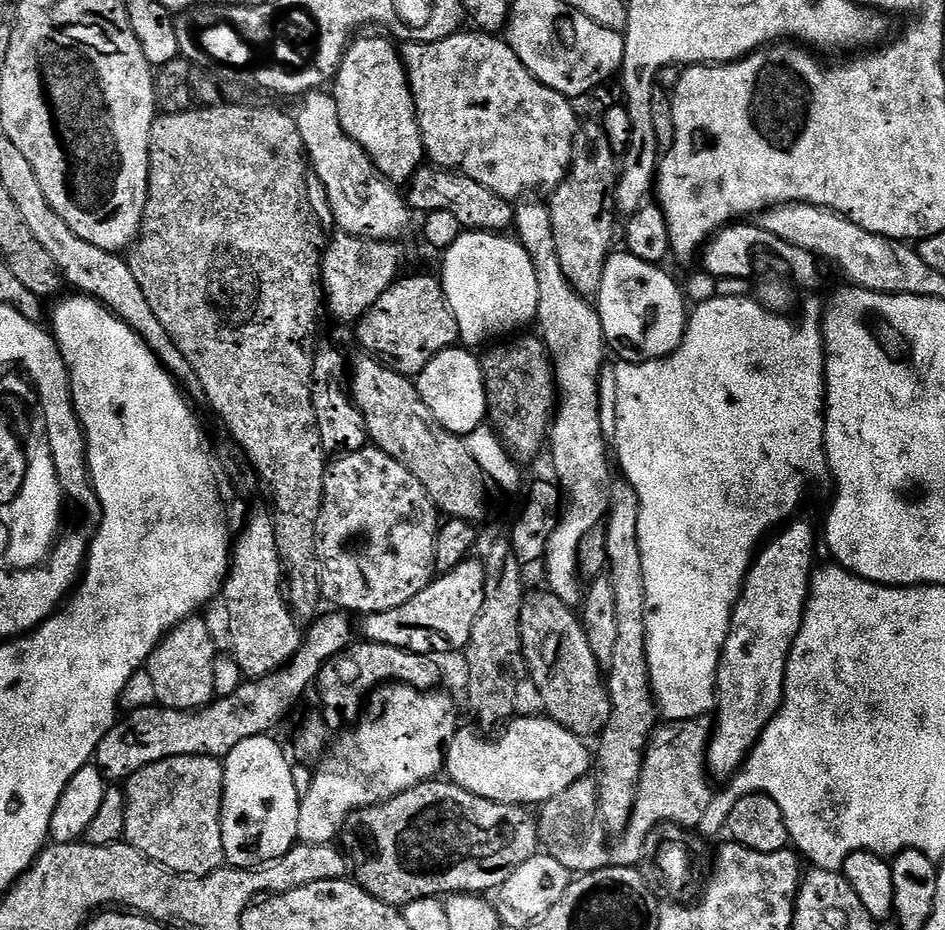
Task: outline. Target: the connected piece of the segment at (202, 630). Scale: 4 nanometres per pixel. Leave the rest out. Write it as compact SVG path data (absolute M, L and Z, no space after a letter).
M199 615L190 616L170 629L148 657L146 669L154 682L155 703L161 708L194 712L211 704L216 696L212 664L218 649L207 622L200 619Z

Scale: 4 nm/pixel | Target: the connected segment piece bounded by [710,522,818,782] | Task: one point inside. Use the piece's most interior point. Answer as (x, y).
(751, 674)

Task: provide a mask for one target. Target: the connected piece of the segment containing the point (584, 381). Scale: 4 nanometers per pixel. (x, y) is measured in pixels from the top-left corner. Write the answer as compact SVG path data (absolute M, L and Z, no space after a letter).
M547 203L523 204L516 208L514 232L530 254L530 262L534 262L534 274L538 274L535 323L540 324L538 335L548 349L558 393L550 425L550 452L552 448L554 480L562 493L562 507L544 546L543 558L545 565L556 566L560 562L570 562L572 555L578 556L583 535L602 523L610 503L610 448L604 445L606 424L600 418L600 367L604 364L606 341L599 311L593 305L591 308L588 305L591 303L579 296L574 286L566 282L566 274L562 274Z

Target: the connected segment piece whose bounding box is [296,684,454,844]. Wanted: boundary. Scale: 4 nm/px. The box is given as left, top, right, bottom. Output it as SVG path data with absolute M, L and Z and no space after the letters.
M404 684L383 685L367 697L358 723L353 732L331 745L332 760L325 759L308 789L303 789L296 819L296 834L301 844L332 844L351 812L383 804L441 775L445 745L454 725L452 700L440 690L420 692Z

